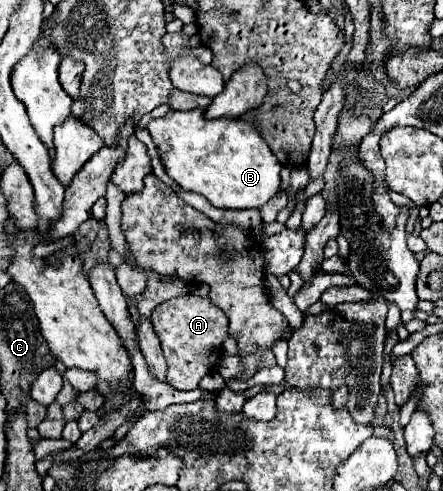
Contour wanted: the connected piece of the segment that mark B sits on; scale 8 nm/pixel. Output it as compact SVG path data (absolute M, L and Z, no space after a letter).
M170 110L166 116L150 120L148 132L158 146L168 176L174 178L182 190L204 196L216 208L230 208L230 210L260 208L280 190L282 166L278 158L274 158L274 154L270 152L266 140L262 140L258 128L254 128L252 124L246 124L238 118L206 120L202 110L188 110L188 112Z

